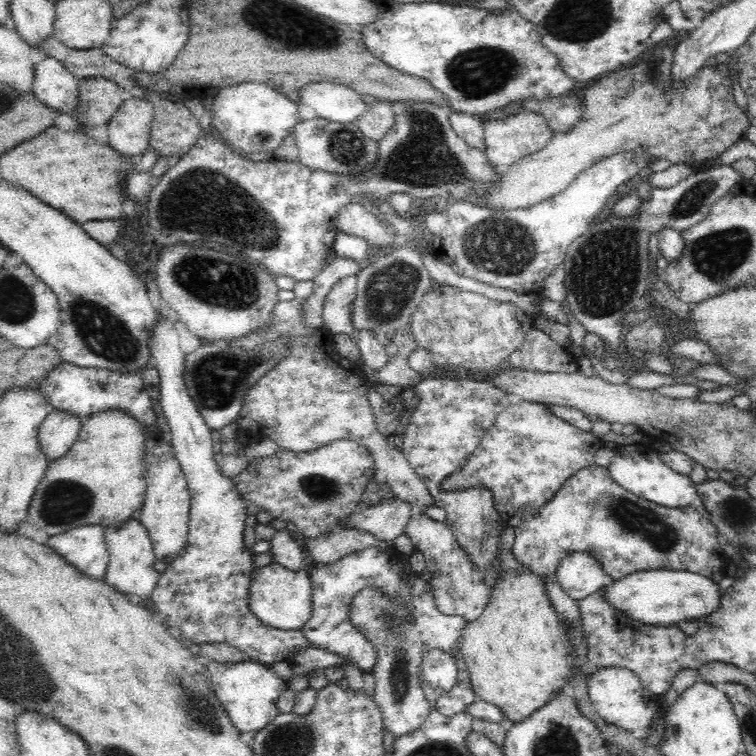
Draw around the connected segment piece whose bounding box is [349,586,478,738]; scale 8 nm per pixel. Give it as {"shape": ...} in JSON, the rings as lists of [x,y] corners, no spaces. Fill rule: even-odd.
{"shape":[[[428,586],[426,596],[414,594],[412,590],[412,602],[407,605],[400,605],[394,597],[388,597],[378,587],[364,587],[352,597],[349,617],[352,626],[357,626],[378,653],[376,664],[371,669],[376,679],[373,701],[381,710],[384,727],[394,738],[414,732],[424,725],[429,716],[430,705],[424,697],[420,676],[421,663],[429,651],[437,649],[448,652],[455,658],[459,671],[456,686],[438,697],[438,713],[446,717],[455,716],[478,699],[472,691],[469,673],[459,650],[462,631],[467,622],[456,614],[442,614],[434,604]],[[408,612],[413,614],[413,621],[406,621]]]}

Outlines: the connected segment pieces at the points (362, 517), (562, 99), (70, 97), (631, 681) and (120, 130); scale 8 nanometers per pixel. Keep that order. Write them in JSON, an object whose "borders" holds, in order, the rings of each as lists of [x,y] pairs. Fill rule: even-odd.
{"borders":[[[[392,495],[377,505],[357,510],[346,516],[344,520],[338,522],[338,525],[363,530],[372,533],[378,539],[391,542],[405,532],[408,520],[415,513],[410,503]]],[[[579,89],[551,99],[528,99],[505,104],[496,118],[504,118],[510,114],[522,111],[542,114],[546,124],[552,128],[552,134],[562,134],[572,130],[574,125],[582,118],[583,106]]],[[[46,57],[34,64],[32,93],[46,106],[61,114],[72,115],[78,110],[79,81],[56,58]]],[[[607,667],[598,669],[588,682],[590,701],[600,718],[608,724],[623,728],[633,734],[641,734],[655,718],[659,698],[650,697],[643,690],[639,677],[627,669]]],[[[145,98],[125,100],[107,122],[109,145],[124,156],[141,155],[149,149],[154,105]]]]}

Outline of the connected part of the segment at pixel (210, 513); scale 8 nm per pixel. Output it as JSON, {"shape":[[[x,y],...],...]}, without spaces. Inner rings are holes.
{"shape":[[[160,316],[158,324],[154,325],[151,330],[148,342],[154,368],[158,370],[160,376],[160,382],[157,384],[160,392],[159,405],[171,428],[170,443],[177,460],[182,465],[182,471],[184,471],[190,491],[189,532],[186,546],[174,557],[172,562],[167,564],[165,570],[159,573],[151,602],[158,608],[158,612],[164,618],[164,624],[170,630],[178,628],[184,638],[188,638],[198,645],[215,642],[226,643],[248,655],[248,659],[251,661],[257,661],[264,665],[272,666],[274,663],[289,661],[289,659],[293,663],[296,650],[300,650],[302,647],[312,647],[309,646],[302,629],[280,630],[272,626],[263,626],[249,609],[249,586],[256,566],[253,563],[254,551],[247,551],[244,546],[244,529],[246,528],[244,520],[247,517],[245,506],[233,480],[224,476],[214,461],[215,454],[212,449],[210,427],[204,421],[194,399],[190,397],[186,381],[184,381],[186,354],[180,349],[180,334],[174,327],[174,322],[170,322],[166,316]]]}

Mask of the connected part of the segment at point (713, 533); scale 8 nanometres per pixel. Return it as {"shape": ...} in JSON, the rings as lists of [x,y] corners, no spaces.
{"shape":[[[595,464],[578,470],[566,482],[562,482],[560,490],[550,498],[550,502],[517,523],[514,532],[515,540],[510,552],[516,560],[542,577],[555,573],[560,560],[574,552],[592,554],[614,581],[641,570],[688,570],[716,582],[727,576],[725,567],[729,558],[723,552],[718,529],[710,520],[710,513],[700,502],[682,508],[654,504],[622,488],[614,482],[607,468]]]}

